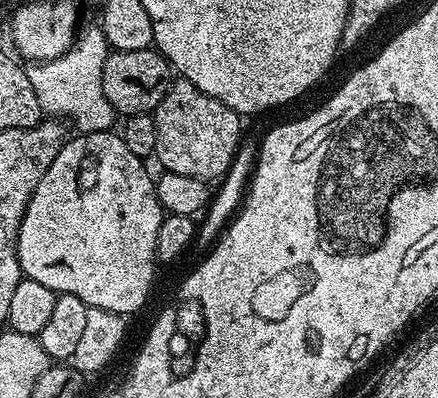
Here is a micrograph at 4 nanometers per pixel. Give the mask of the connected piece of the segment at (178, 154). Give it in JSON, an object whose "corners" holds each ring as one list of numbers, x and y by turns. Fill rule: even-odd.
{"corners":[[179,77,172,82,165,97,161,97,153,114,157,125,154,158,159,159,163,171,204,181,215,181,226,174,241,142,239,112,217,101,217,97,209,97,209,93,201,93,201,89,197,89,197,85,188,79]]}

